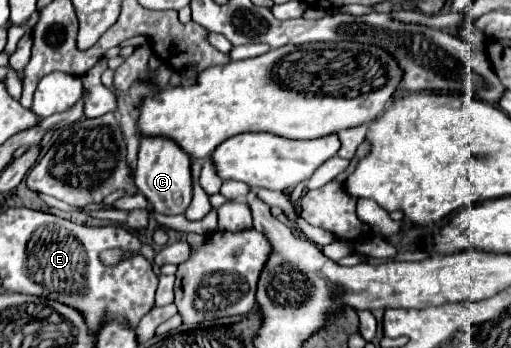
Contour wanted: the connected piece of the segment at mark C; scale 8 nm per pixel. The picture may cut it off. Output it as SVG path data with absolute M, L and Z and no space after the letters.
M140 136L138 166L134 172L136 188L148 198L152 208L160 214L184 214L192 202L192 174L190 156L170 138Z

